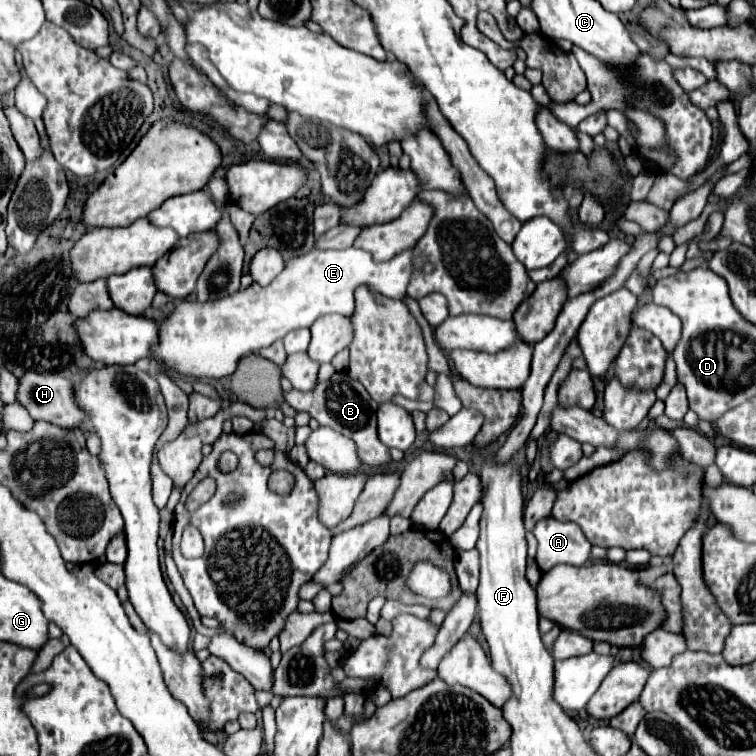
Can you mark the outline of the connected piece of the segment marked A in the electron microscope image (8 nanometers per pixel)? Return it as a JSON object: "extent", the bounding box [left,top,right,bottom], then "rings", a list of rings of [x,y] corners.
{"extent":[534,516,592,572],"rings":[[[548,516],[534,526],[534,536],[538,540],[536,562],[542,572],[548,572],[556,564],[584,566],[590,560],[592,546],[572,522],[560,522]]]}

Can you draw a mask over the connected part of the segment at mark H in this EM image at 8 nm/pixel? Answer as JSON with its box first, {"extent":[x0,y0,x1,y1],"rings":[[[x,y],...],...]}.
{"extent":[18,372,88,428],"rings":[[[26,372],[20,378],[20,388],[18,388],[18,402],[28,408],[30,416],[34,420],[46,420],[52,422],[60,428],[80,428],[86,420],[88,414],[76,404],[76,396],[72,396],[74,384],[62,376],[56,374],[38,374],[38,372]]]}

